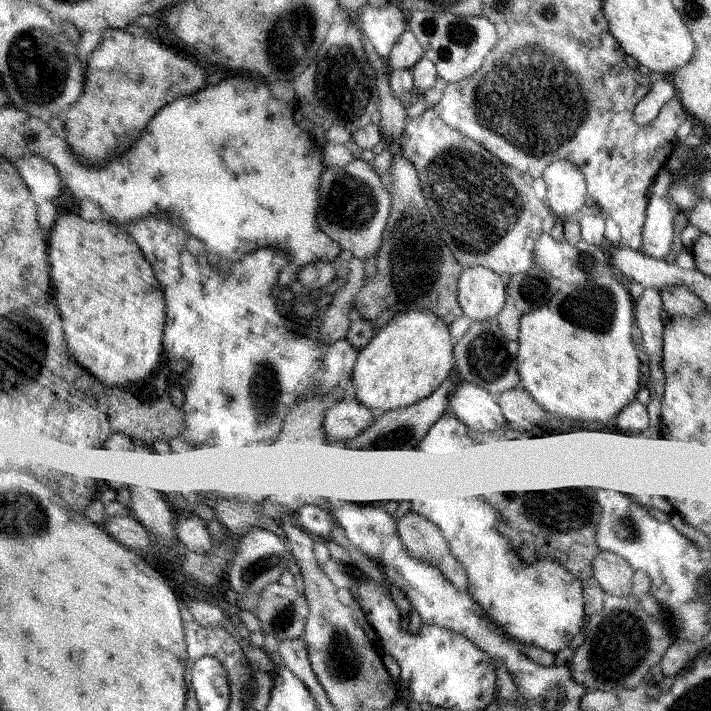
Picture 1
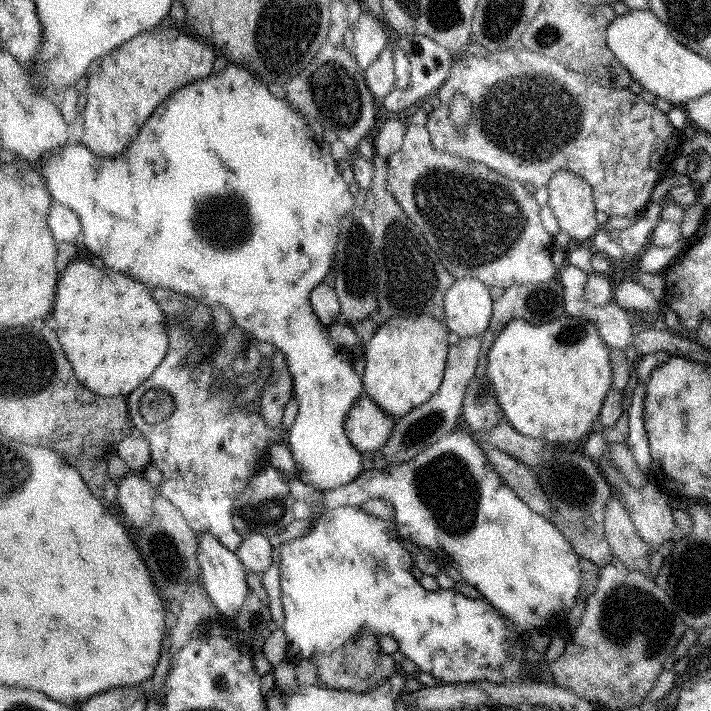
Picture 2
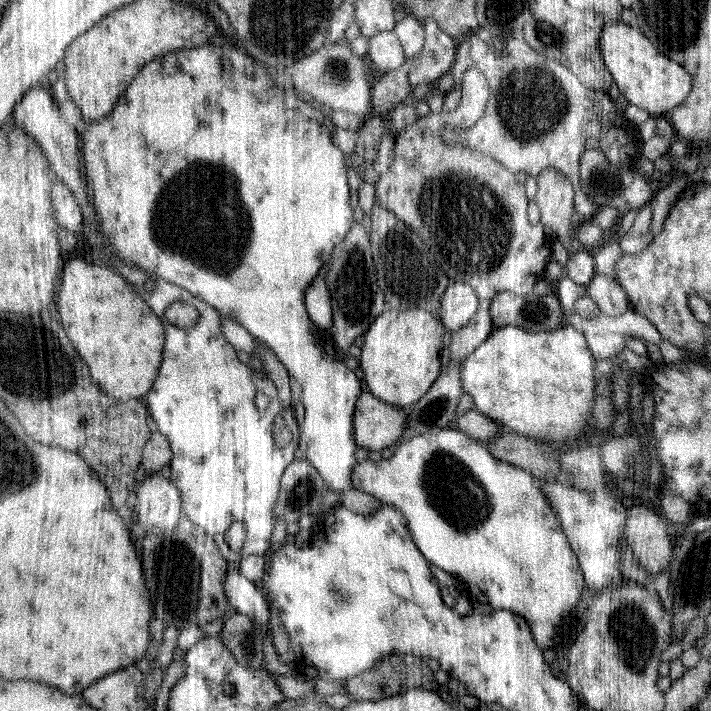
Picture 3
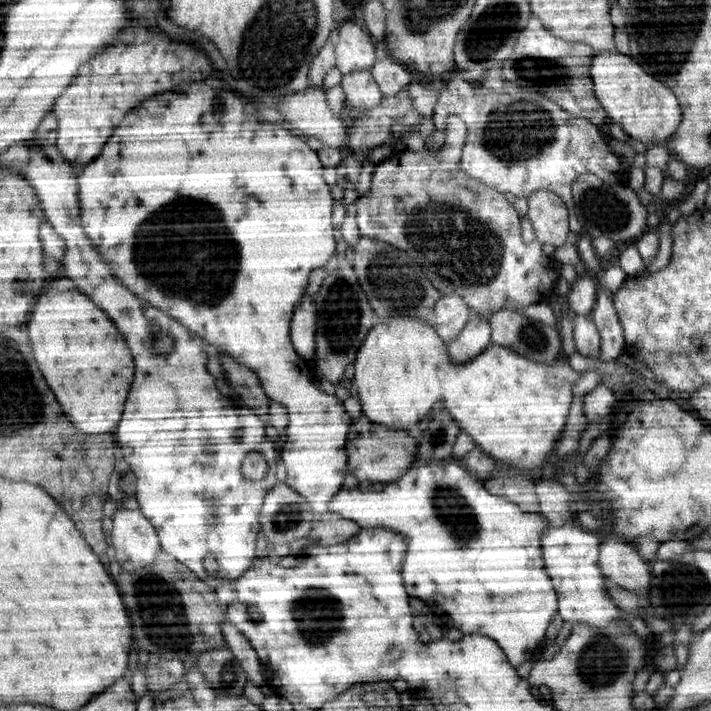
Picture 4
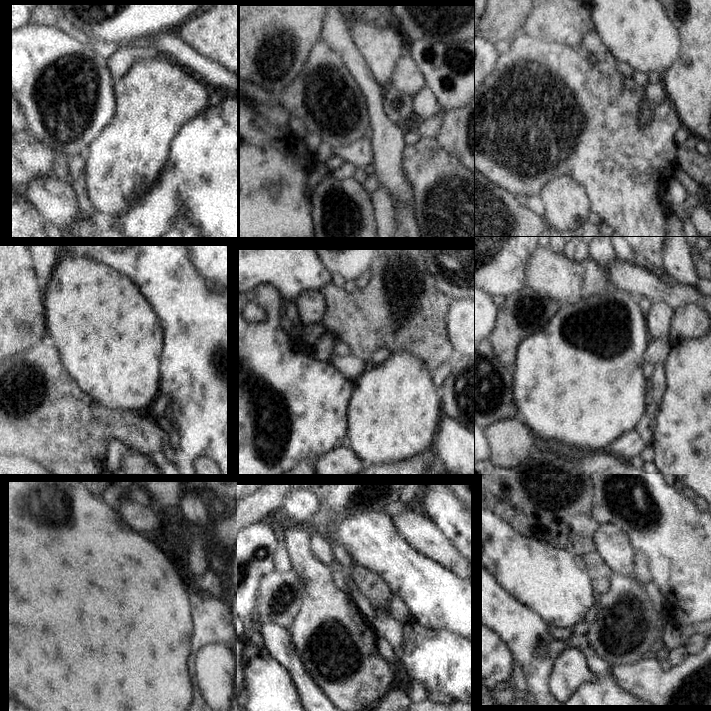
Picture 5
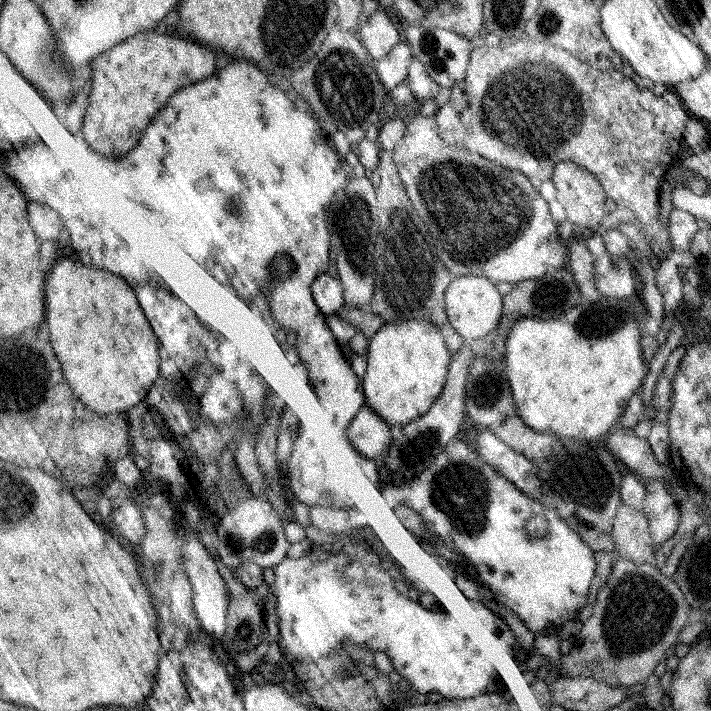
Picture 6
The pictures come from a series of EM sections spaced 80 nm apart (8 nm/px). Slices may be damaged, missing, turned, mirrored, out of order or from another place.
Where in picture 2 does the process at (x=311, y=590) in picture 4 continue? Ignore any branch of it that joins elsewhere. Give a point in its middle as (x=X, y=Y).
(x=347, y=577)

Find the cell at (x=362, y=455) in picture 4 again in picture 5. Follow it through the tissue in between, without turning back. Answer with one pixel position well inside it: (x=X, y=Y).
(x=337, y=468)

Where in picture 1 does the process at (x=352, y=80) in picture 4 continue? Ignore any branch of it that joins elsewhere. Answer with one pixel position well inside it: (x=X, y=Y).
(x=406, y=53)

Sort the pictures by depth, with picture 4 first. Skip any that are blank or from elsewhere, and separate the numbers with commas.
4, 3, 2, 6, 1, 5

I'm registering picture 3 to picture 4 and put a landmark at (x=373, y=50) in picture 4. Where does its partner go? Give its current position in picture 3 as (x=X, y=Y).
(x=394, y=6)

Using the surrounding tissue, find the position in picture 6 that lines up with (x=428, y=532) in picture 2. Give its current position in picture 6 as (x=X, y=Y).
(x=443, y=538)

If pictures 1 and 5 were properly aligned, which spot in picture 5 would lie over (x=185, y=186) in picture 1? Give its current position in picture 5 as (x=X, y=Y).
(x=198, y=213)

